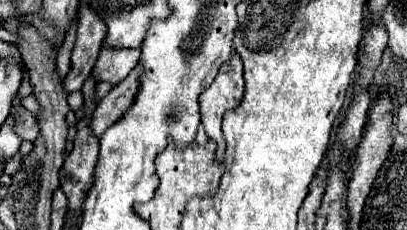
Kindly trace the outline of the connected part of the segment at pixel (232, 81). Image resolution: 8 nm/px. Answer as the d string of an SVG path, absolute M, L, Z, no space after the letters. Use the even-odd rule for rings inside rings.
M234 55L230 63L226 63L216 75L214 83L200 97L202 125L206 135L216 141L216 157L214 161L224 159L224 137L222 137L222 117L226 111L238 107L244 95L244 67L240 57Z

